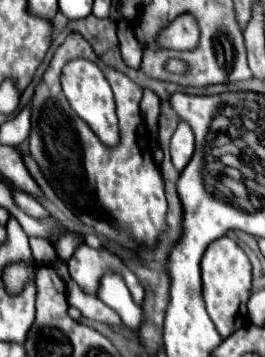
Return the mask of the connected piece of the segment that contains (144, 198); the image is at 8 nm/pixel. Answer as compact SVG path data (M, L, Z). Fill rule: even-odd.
M69 34L67 40L57 48L43 80L35 88L31 98L31 134L29 154L39 164L43 176L53 186L55 194L67 204L67 208L95 232L139 250L141 244L155 244L157 234L165 228L167 202L163 192L163 178L159 166L151 156L149 130L139 110L143 90L115 68L103 64L93 48L79 34ZM73 58L93 60L107 82L111 84L117 118L119 118L119 144L105 146L93 134L93 130L73 112L65 96L61 94L61 68Z

